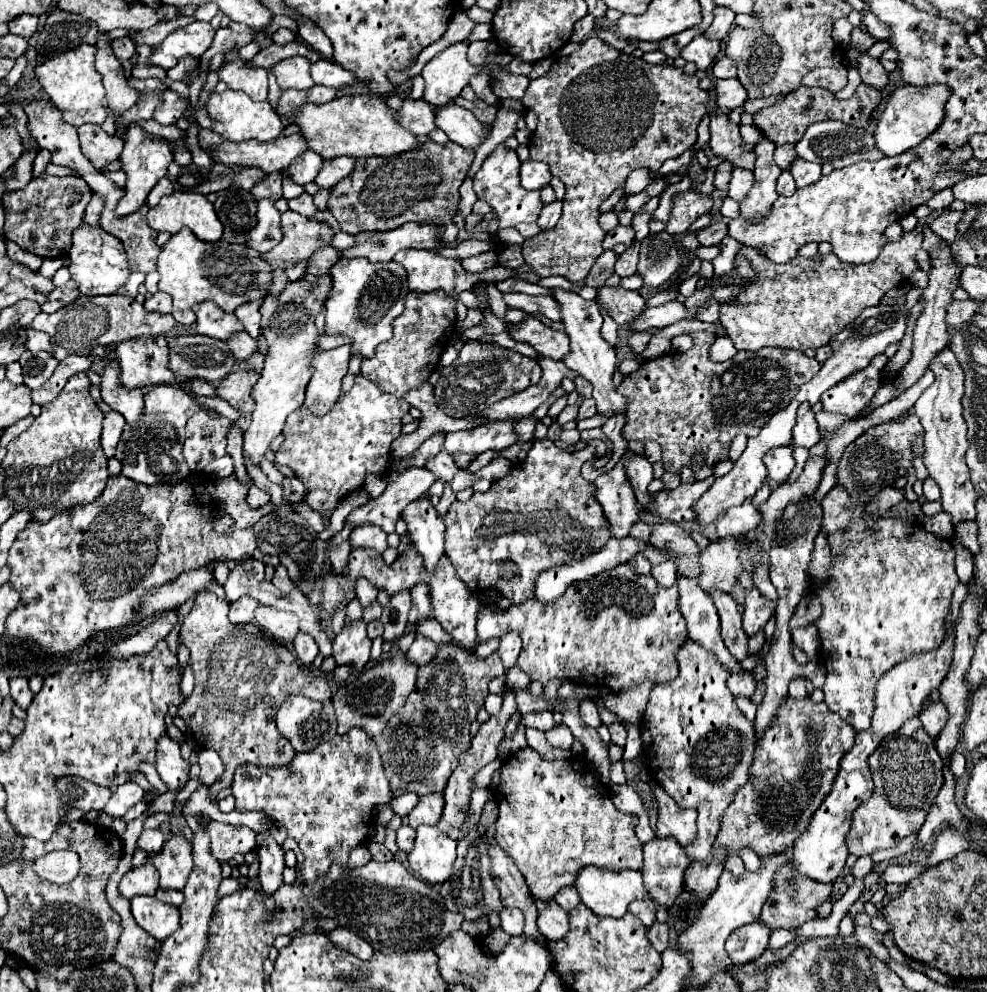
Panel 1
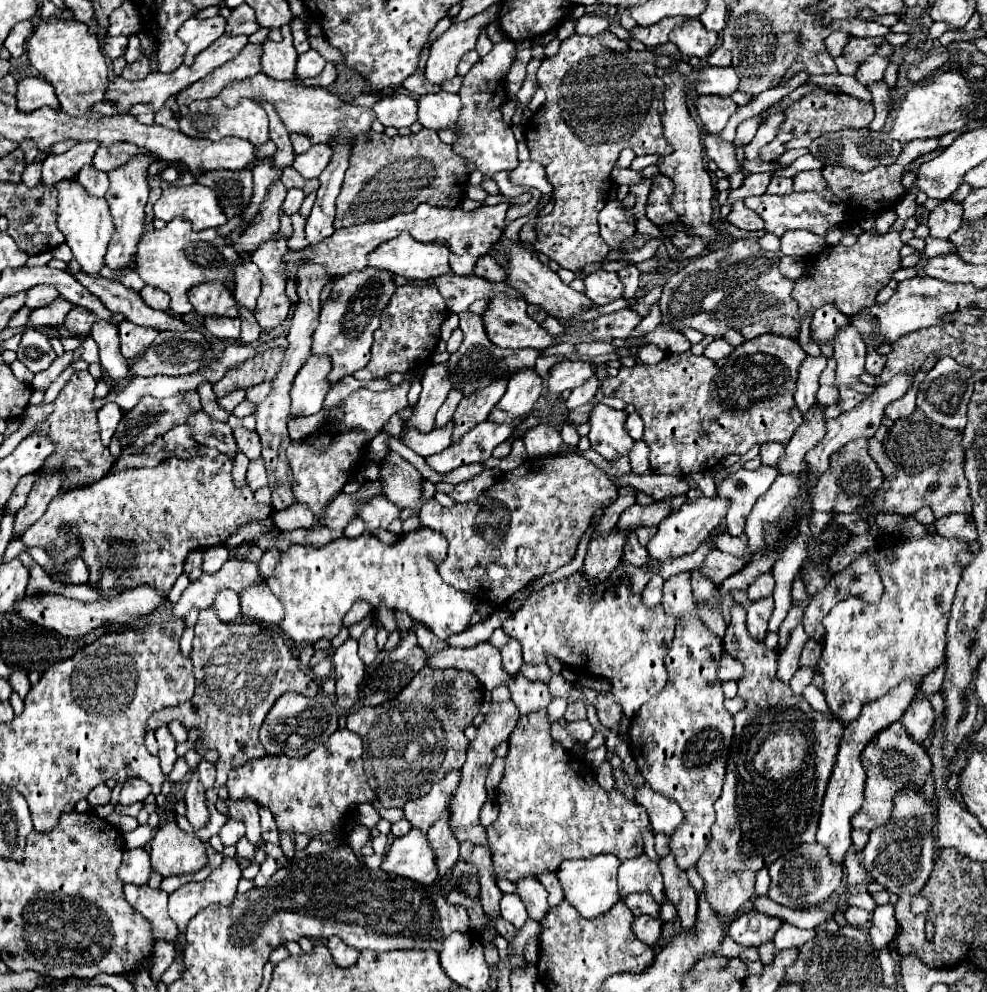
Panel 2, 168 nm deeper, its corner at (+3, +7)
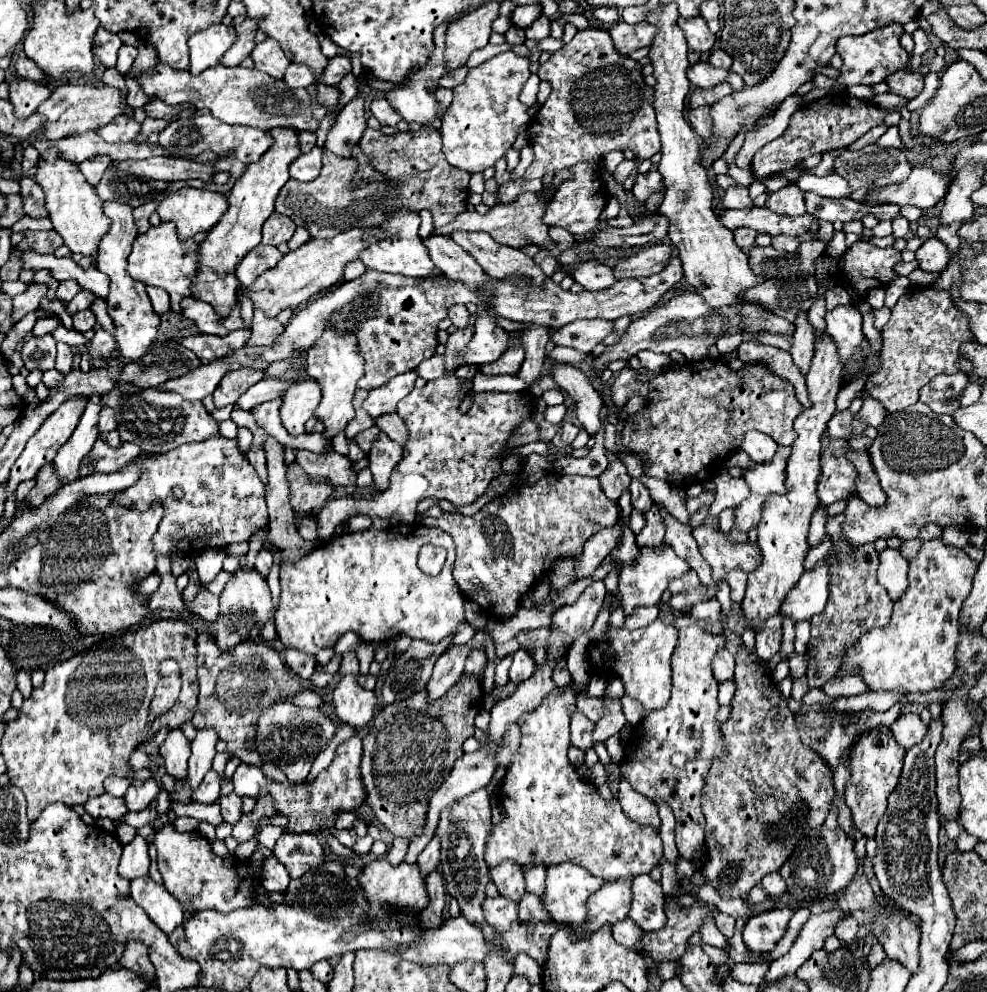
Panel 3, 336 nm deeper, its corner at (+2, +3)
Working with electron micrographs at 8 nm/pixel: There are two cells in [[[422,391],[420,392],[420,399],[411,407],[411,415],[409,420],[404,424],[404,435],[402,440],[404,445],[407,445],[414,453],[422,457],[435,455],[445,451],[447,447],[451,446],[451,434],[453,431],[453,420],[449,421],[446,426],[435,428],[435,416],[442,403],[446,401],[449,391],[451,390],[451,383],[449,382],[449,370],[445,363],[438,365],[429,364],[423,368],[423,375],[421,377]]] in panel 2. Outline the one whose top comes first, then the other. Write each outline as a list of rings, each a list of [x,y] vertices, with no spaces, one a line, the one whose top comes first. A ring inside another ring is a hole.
[[[430,363],[423,368],[421,380],[420,399],[411,407],[410,418],[405,422],[404,427],[414,428],[419,432],[429,432],[435,429],[437,411],[446,401],[451,390],[447,365]]]
[[[451,420],[446,426],[435,428],[429,432],[419,432],[414,428],[404,429],[404,435],[401,438],[404,445],[425,458],[441,453],[451,446],[453,426],[454,423]]]

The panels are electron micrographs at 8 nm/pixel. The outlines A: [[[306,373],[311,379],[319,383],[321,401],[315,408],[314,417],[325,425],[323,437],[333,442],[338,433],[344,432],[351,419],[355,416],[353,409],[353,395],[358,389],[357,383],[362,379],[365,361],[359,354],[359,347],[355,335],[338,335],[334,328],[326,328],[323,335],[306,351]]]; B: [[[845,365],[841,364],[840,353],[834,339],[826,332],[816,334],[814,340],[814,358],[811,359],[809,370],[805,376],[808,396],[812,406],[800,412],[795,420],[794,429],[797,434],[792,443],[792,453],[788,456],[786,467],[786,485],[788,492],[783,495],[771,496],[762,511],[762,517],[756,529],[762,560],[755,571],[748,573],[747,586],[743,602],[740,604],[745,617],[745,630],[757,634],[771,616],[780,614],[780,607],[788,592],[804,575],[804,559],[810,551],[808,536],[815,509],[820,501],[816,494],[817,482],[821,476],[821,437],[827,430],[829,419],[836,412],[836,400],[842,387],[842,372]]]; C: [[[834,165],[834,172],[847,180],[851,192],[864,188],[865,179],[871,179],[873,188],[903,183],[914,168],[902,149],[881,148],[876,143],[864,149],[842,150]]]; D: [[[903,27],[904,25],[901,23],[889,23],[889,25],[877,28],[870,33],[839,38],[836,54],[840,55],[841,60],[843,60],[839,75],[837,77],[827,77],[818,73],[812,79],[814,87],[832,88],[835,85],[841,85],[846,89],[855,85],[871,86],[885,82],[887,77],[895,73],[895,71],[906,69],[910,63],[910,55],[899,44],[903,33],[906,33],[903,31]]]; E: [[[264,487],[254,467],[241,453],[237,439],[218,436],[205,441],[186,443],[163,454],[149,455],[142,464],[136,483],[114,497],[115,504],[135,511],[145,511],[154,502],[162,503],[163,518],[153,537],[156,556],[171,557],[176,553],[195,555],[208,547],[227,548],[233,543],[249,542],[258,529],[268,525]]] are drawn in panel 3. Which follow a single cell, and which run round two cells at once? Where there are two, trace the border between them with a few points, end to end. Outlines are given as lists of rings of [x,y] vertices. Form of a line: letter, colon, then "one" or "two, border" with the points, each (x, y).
A: one
B: one
C: one
D: one
E: one

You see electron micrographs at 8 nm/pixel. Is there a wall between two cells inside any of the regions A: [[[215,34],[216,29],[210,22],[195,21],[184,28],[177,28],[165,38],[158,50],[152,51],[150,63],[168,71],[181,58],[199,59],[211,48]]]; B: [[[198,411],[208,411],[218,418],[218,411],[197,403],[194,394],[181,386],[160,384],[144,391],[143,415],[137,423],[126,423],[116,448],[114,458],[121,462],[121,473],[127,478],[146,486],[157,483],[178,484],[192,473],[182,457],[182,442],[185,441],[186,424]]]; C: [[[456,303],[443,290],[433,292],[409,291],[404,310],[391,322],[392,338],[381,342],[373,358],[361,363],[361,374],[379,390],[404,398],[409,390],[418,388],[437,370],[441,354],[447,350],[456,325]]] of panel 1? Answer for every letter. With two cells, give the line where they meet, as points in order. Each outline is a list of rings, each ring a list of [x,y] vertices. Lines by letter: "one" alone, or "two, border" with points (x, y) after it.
A: one
B: one
C: one

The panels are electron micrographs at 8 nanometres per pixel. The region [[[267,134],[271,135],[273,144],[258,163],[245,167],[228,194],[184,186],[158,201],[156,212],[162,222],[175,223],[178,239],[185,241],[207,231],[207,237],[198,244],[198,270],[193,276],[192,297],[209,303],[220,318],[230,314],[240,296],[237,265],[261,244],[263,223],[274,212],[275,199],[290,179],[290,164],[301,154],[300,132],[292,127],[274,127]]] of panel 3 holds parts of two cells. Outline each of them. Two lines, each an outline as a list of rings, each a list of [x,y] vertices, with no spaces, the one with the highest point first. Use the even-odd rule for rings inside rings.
[[[274,127],[274,130],[267,130],[267,134],[271,135],[273,144],[258,163],[245,167],[243,175],[228,193],[227,211],[223,212],[219,222],[211,227],[207,237],[198,244],[198,270],[193,276],[192,297],[209,303],[220,318],[230,314],[240,296],[237,265],[256,245],[261,244],[263,223],[274,212],[275,199],[290,179],[290,164],[301,154],[300,132],[292,130],[292,127]]]
[[[184,186],[177,192],[166,196],[164,200],[159,200],[156,212],[161,217],[162,222],[175,223],[178,239],[185,241],[203,231],[208,232],[211,227],[214,227],[219,222],[223,212],[227,211],[227,207],[228,194]]]

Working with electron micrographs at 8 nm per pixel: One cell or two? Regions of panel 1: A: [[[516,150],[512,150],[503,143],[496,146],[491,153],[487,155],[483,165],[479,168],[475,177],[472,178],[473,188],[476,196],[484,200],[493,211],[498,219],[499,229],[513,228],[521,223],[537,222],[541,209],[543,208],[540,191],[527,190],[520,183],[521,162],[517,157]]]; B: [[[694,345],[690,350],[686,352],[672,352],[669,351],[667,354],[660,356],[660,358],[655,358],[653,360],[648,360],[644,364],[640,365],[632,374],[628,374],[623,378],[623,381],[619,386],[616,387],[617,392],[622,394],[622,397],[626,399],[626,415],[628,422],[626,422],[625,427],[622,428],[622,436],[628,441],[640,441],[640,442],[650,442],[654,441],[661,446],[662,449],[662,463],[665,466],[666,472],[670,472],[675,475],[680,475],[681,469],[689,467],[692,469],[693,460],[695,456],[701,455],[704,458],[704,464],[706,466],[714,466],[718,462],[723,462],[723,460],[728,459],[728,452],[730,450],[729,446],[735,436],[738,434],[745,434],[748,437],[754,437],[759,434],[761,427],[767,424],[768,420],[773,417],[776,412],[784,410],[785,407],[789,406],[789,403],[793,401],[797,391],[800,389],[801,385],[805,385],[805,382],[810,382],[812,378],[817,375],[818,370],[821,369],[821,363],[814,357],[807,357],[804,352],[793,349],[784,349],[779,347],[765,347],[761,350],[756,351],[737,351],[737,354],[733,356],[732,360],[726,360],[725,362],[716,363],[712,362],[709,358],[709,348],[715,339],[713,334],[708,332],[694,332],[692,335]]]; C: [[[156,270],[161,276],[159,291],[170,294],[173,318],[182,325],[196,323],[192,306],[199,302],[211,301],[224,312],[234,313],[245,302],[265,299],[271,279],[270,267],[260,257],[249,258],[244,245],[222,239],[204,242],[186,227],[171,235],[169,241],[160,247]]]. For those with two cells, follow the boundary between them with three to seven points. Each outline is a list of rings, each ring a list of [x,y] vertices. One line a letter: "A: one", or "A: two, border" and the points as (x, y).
A: one
B: one
C: one

